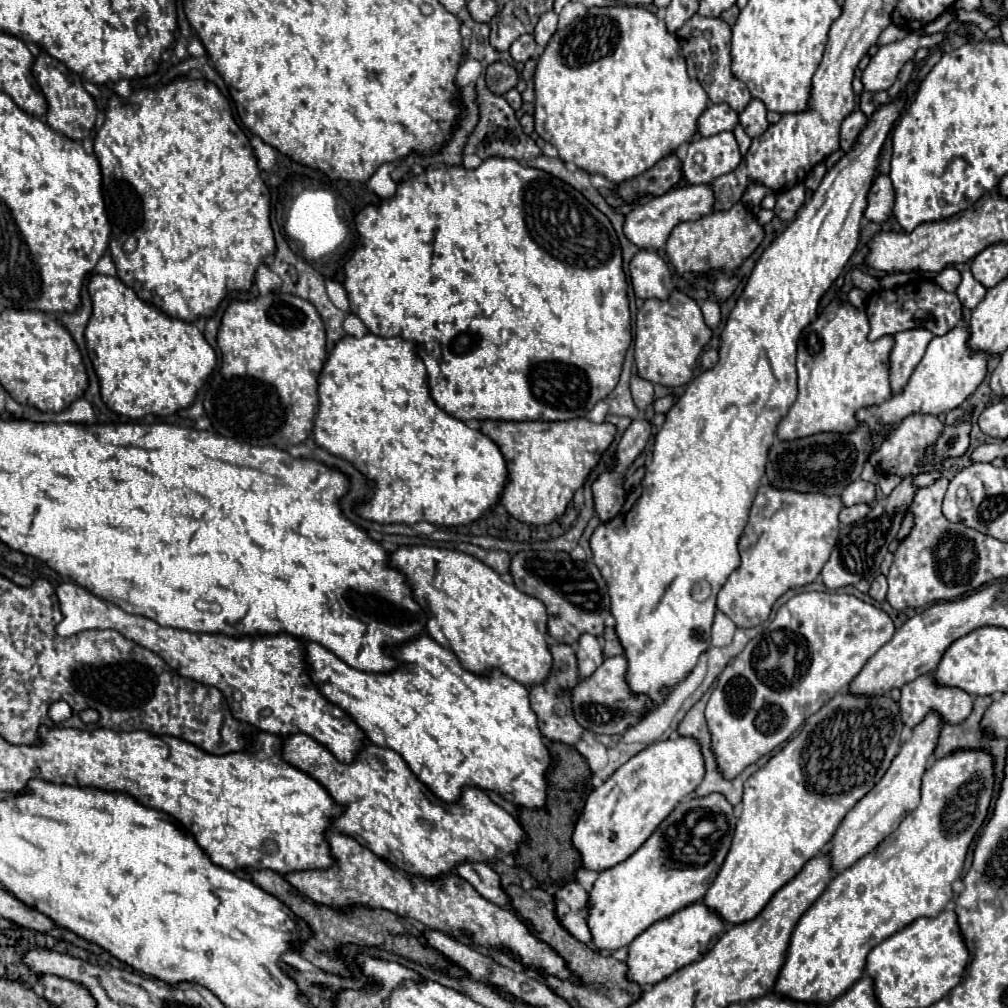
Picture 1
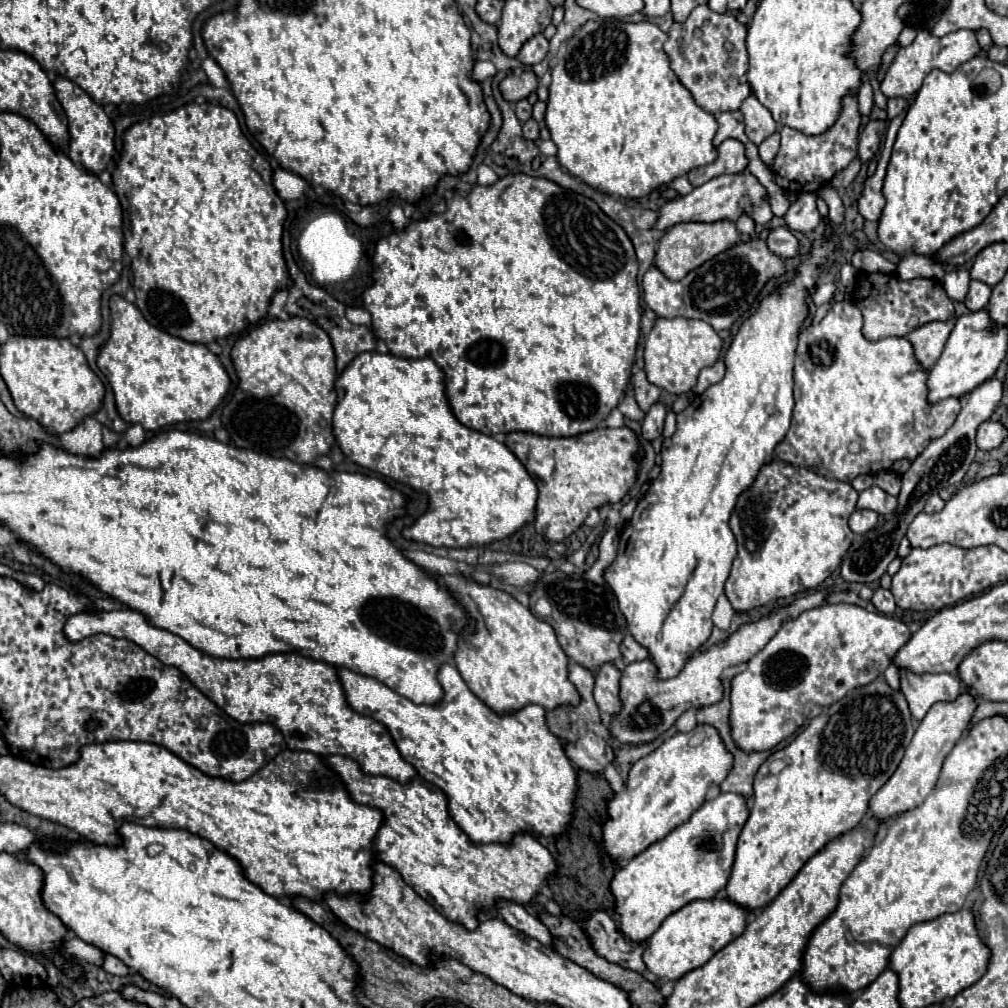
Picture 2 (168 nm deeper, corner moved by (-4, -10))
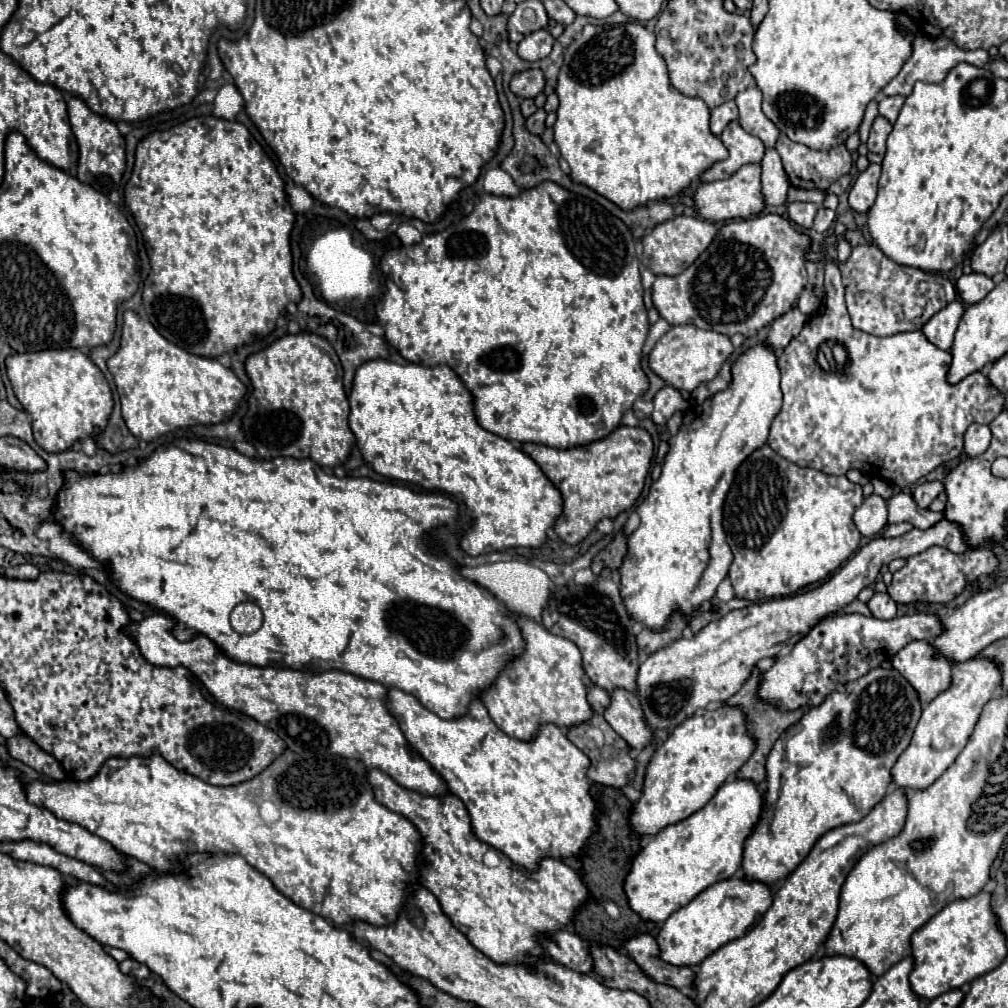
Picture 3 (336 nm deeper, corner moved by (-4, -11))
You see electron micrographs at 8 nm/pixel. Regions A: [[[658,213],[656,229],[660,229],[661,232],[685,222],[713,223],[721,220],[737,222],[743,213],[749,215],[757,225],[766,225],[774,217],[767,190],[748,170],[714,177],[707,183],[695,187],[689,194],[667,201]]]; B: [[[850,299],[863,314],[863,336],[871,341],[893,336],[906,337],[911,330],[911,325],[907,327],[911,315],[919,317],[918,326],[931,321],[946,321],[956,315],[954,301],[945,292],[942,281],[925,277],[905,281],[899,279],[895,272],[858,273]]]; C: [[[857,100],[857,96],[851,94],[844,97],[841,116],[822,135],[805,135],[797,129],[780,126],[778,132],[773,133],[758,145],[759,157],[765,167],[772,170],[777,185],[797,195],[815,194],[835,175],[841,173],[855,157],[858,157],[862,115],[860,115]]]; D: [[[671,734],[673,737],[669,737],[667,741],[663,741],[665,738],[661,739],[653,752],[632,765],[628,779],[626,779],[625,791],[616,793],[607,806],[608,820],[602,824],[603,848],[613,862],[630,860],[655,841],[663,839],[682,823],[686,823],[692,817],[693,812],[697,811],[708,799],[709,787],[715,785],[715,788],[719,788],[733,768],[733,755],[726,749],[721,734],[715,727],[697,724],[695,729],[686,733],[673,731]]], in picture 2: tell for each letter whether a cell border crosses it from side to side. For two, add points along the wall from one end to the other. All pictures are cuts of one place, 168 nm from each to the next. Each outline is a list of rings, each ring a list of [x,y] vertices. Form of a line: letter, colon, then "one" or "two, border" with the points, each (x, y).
A: one
B: one
C: two, border (778, 132), (779, 148), (771, 164), (772, 169)
D: one

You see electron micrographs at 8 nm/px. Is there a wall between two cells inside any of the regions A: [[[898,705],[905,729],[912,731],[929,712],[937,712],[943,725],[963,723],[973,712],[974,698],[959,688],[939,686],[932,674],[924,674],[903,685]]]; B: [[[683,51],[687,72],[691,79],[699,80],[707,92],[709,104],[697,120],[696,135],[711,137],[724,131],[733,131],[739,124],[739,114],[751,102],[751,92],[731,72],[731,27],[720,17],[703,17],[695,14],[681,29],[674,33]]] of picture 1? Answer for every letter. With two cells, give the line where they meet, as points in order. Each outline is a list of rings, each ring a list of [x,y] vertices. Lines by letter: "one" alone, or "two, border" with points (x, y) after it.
A: one
B: two, border (709, 103), (725, 102), (738, 114)

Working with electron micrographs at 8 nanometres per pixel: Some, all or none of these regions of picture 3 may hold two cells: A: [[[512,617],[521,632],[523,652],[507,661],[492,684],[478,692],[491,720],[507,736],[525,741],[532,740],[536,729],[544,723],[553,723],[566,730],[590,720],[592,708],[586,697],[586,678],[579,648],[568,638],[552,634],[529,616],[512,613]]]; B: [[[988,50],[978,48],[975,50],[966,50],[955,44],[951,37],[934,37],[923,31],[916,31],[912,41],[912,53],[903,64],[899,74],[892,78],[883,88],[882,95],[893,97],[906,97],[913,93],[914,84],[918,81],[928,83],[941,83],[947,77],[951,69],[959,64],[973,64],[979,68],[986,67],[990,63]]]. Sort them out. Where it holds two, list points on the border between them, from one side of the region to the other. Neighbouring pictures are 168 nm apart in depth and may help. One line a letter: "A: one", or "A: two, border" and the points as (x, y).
A: one
B: one

